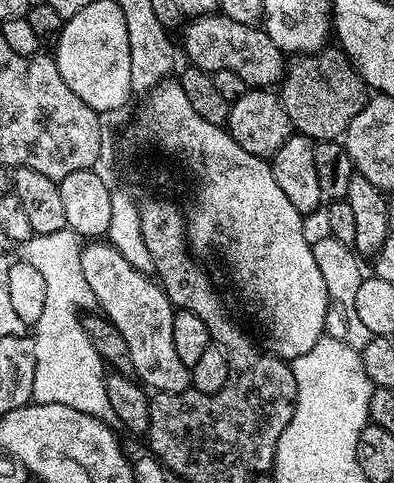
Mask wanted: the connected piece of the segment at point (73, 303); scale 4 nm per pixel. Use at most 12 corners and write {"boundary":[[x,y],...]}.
{"boundary":[[33,235],[45,287],[31,332],[38,404],[104,421],[107,365],[82,324],[82,237]]}

